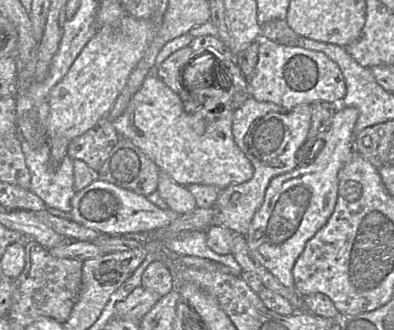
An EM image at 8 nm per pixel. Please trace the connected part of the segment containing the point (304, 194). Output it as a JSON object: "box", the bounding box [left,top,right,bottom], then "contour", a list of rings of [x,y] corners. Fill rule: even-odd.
{"box":[245,105,358,288],"contour":[[[338,105],[329,129],[317,133],[311,140],[313,163],[297,166],[290,172],[272,178],[262,206],[252,219],[245,236],[250,253],[286,287],[294,288],[292,269],[297,258],[306,242],[333,213],[338,192],[338,172],[352,157],[353,128],[358,115],[357,108]]]}

